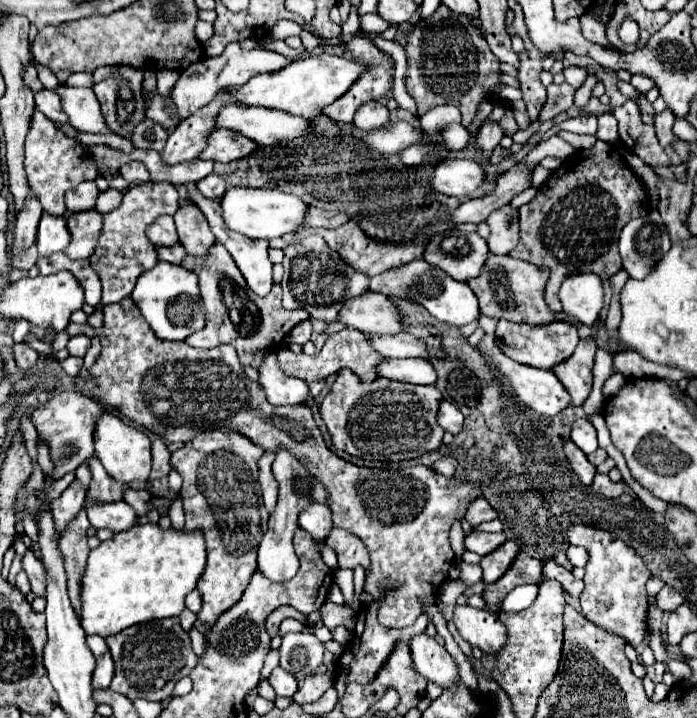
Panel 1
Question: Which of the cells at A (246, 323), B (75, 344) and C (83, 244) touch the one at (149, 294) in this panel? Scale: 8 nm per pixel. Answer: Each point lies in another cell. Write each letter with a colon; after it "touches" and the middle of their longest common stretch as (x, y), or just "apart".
A: touches (200, 298)
B: apart
C: apart

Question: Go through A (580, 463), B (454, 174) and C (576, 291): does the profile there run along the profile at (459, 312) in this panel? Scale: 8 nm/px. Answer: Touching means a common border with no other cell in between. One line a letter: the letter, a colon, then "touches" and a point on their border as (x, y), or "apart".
A: apart
B: apart
C: apart

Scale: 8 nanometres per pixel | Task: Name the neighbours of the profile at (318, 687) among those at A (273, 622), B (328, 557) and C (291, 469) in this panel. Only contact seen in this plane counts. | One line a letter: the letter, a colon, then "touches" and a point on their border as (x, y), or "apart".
A: apart
B: apart
C: apart

